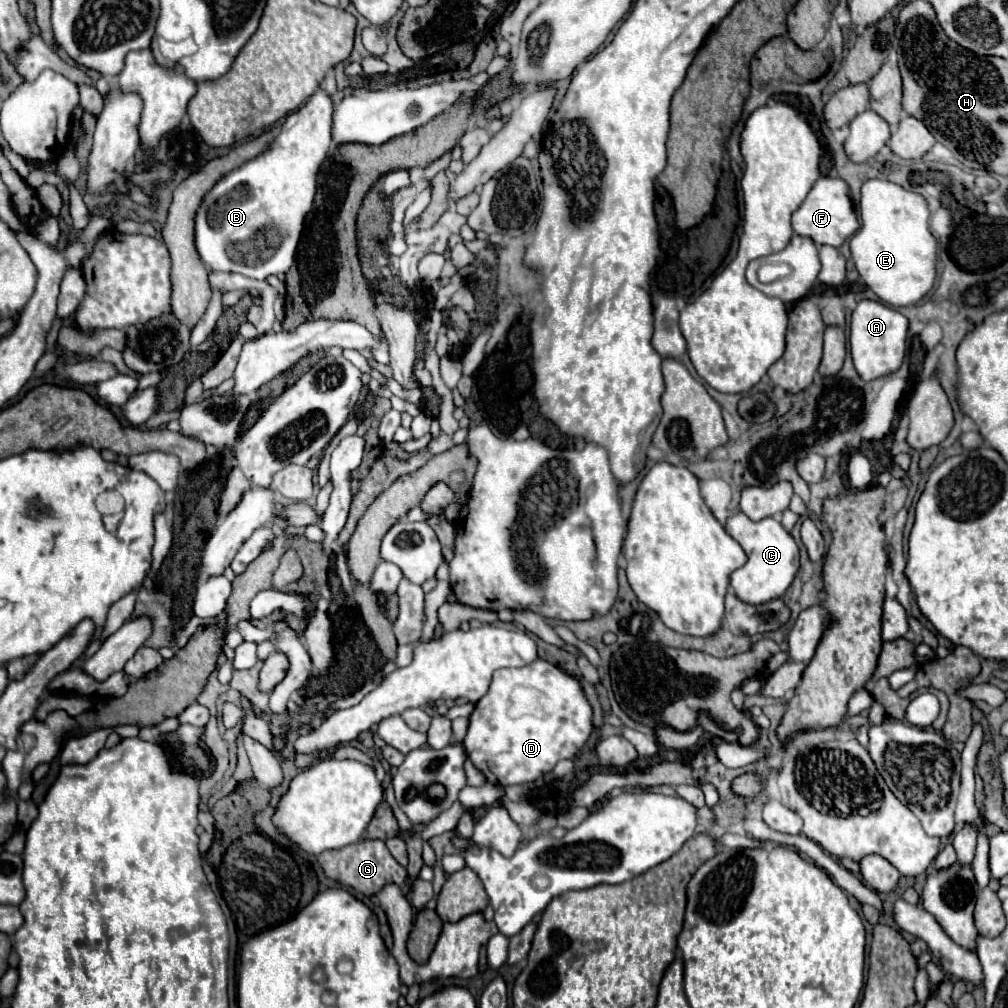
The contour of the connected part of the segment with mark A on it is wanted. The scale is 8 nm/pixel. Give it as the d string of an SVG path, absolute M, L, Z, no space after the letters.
M860 301L856 305L850 323L850 353L856 371L864 377L864 381L874 381L900 369L906 351L906 333L908 319L902 313L878 301Z

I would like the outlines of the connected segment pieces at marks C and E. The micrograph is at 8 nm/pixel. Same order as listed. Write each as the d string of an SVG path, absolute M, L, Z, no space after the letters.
M740 511L728 519L726 531L742 545L742 549L748 555L748 563L730 575L730 585L734 587L736 595L750 605L782 597L784 591L794 581L794 575L800 567L800 555L792 535L774 517L766 517L762 521L750 521Z
M870 179L862 185L860 199L860 229L850 239L852 261L858 269L858 282L874 291L880 301L892 307L906 307L918 303L934 285L936 279L936 239L928 231L928 207L922 195L902 189L896 183Z

